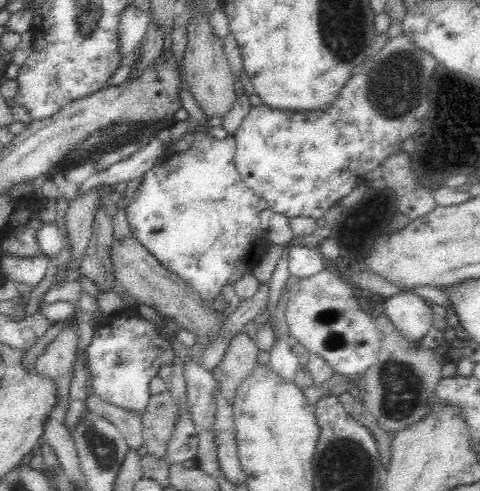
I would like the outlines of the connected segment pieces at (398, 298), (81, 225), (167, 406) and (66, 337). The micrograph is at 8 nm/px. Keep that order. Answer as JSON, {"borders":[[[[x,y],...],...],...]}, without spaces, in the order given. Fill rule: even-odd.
{"borders":[[[[402,291],[386,298],[383,314],[408,341],[420,341],[433,327],[431,304],[416,292]]],[[[99,186],[92,188],[88,194],[77,196],[69,202],[65,213],[65,226],[68,243],[72,249],[72,259],[76,262],[82,261],[89,246],[94,215],[100,203],[102,202],[99,197]]],[[[169,391],[152,394],[141,416],[143,451],[163,458],[176,424],[176,403]]],[[[75,318],[62,324],[62,330],[35,361],[35,372],[54,382],[58,387],[56,416],[62,419],[68,406],[69,386],[73,378],[77,356],[78,337],[74,333]]]]}

